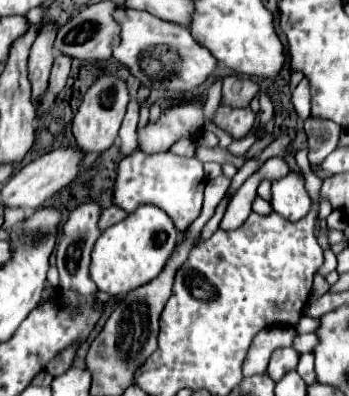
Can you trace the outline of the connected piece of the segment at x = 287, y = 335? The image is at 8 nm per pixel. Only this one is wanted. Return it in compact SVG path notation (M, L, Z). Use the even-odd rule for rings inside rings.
M273 325L259 331L243 363L245 377L251 377L255 373L265 373L271 351L275 351L277 347L289 347L293 343L293 337L295 337L295 329L289 325Z

